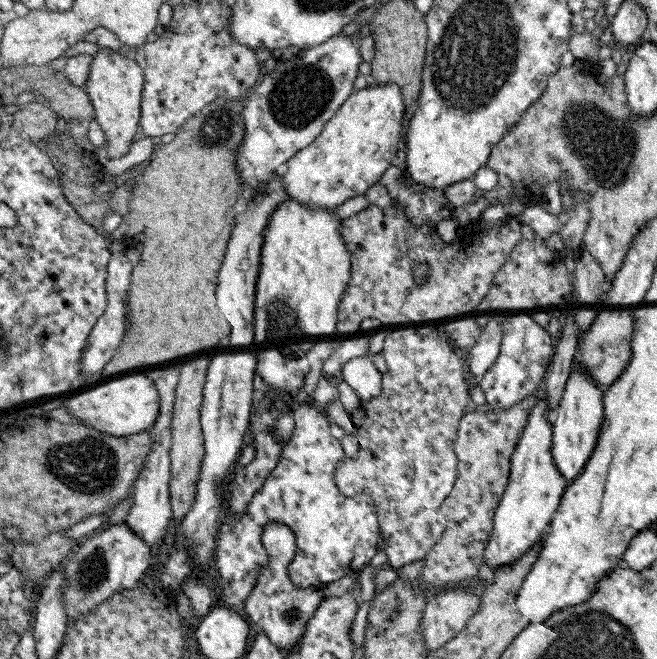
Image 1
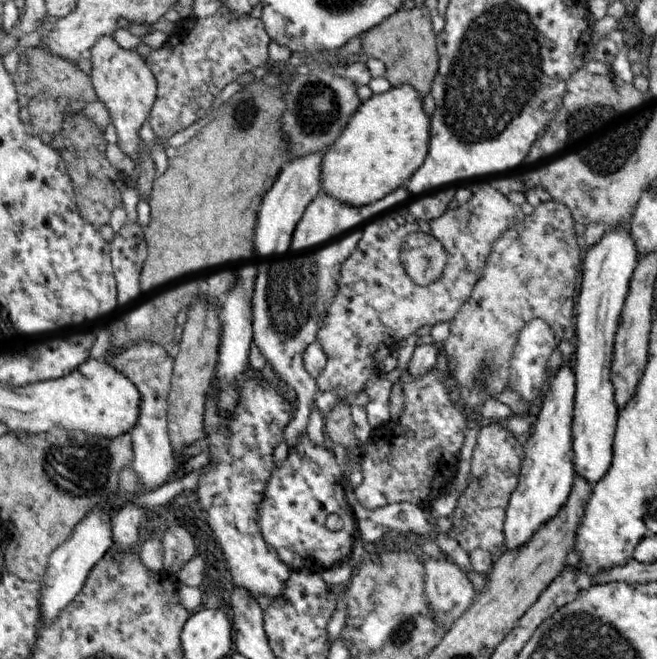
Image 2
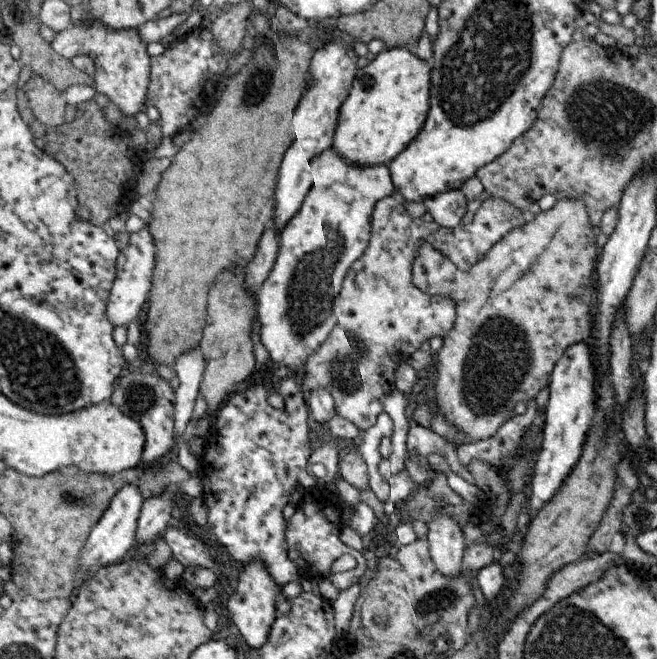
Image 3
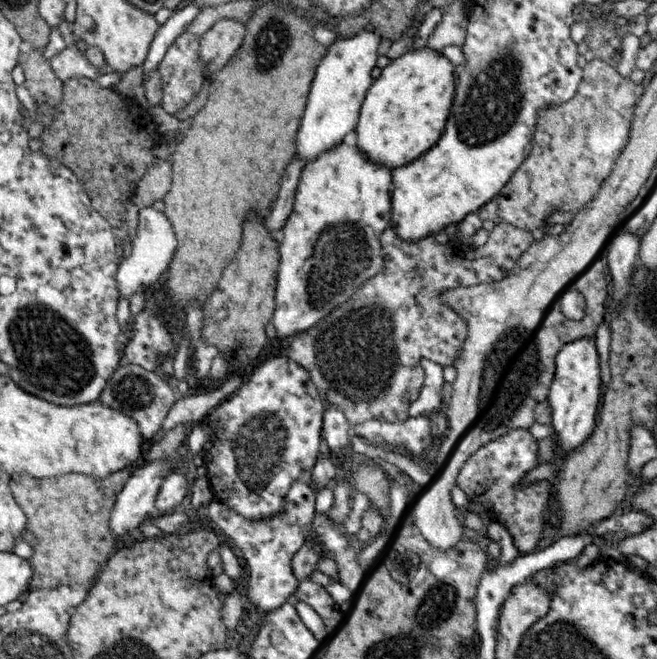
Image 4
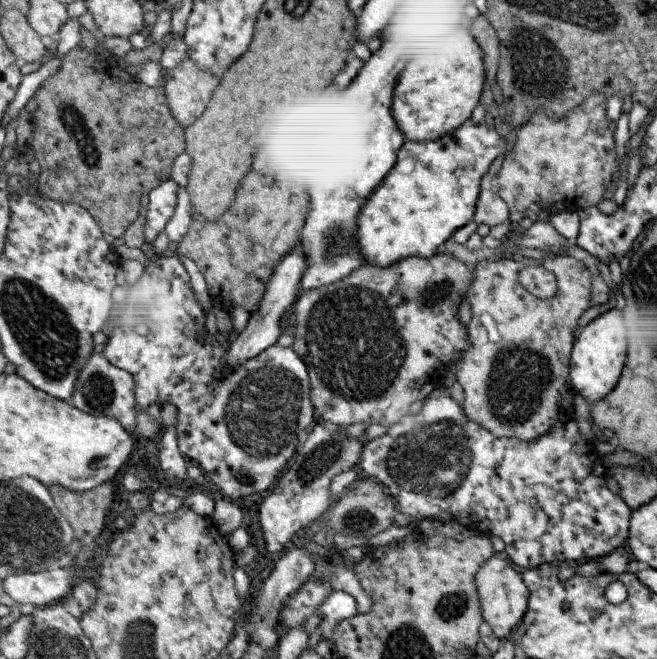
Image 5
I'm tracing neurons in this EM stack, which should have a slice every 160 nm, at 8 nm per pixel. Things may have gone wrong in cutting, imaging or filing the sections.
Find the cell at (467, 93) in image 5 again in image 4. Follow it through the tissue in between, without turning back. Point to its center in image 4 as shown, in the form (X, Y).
(403, 115)

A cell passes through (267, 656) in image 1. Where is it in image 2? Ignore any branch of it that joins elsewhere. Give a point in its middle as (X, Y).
(252, 641)

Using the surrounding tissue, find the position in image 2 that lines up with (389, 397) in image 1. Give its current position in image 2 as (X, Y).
(395, 402)

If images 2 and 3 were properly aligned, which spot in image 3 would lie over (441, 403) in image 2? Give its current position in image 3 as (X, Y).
(443, 402)

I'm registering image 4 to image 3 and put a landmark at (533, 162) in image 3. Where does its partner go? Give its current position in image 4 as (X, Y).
(543, 179)

